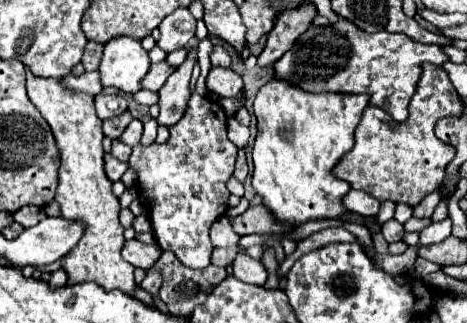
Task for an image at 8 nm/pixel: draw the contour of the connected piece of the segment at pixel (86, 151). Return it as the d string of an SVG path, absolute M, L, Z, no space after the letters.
M27 70L27 94L51 126L59 148L61 166L55 200L59 202L61 216L85 224L83 238L63 258L63 270L69 276L67 284L95 282L105 290L121 290L125 294L133 294L133 266L121 258L121 248L125 244L123 226L119 224L121 208L117 196L111 192L113 182L103 170L103 128L101 118L97 116L93 106L93 96L63 88L59 84L59 78L33 76L31 70Z

